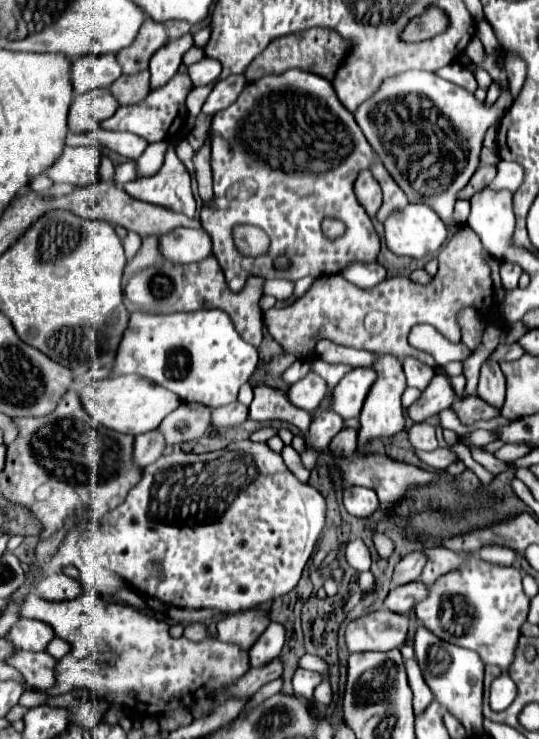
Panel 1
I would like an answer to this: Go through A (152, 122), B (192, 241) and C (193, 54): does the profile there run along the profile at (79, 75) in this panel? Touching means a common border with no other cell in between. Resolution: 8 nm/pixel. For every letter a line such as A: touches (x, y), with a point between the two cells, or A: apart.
A: apart
B: apart
C: apart

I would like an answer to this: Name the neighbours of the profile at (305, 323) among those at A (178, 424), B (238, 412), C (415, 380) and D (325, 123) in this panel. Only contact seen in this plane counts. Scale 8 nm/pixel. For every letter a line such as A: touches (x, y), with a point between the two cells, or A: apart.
A: apart
B: apart
C: touches (419, 361)
D: touches (328, 275)

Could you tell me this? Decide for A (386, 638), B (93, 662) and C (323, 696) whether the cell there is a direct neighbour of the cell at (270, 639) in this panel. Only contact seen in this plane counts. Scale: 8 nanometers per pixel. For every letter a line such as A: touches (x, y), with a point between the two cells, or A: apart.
A: apart
B: touches (248, 660)
C: apart

